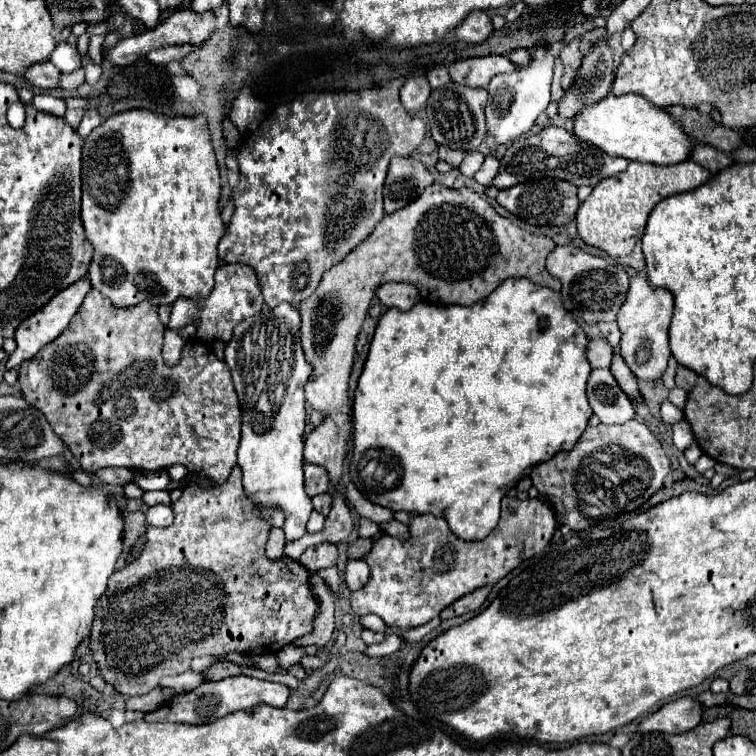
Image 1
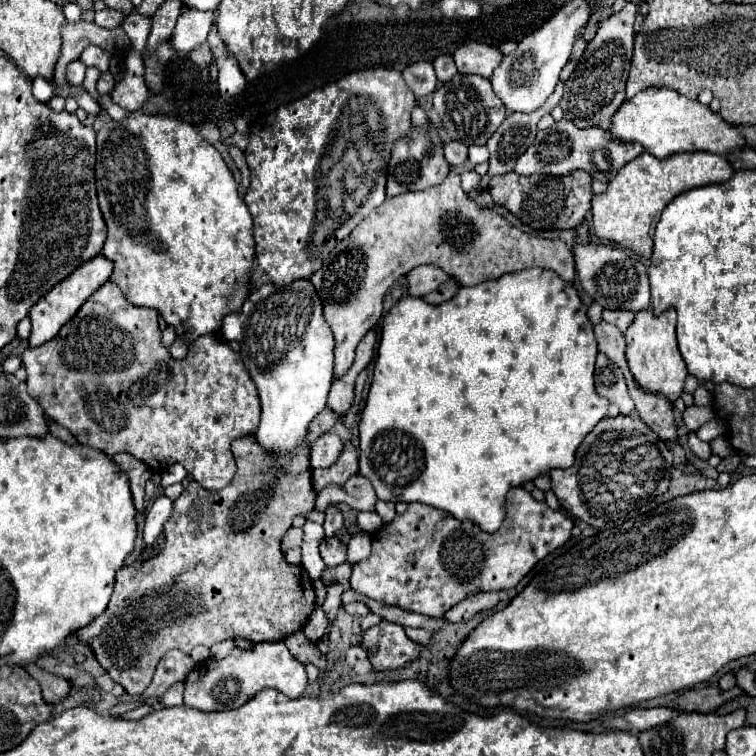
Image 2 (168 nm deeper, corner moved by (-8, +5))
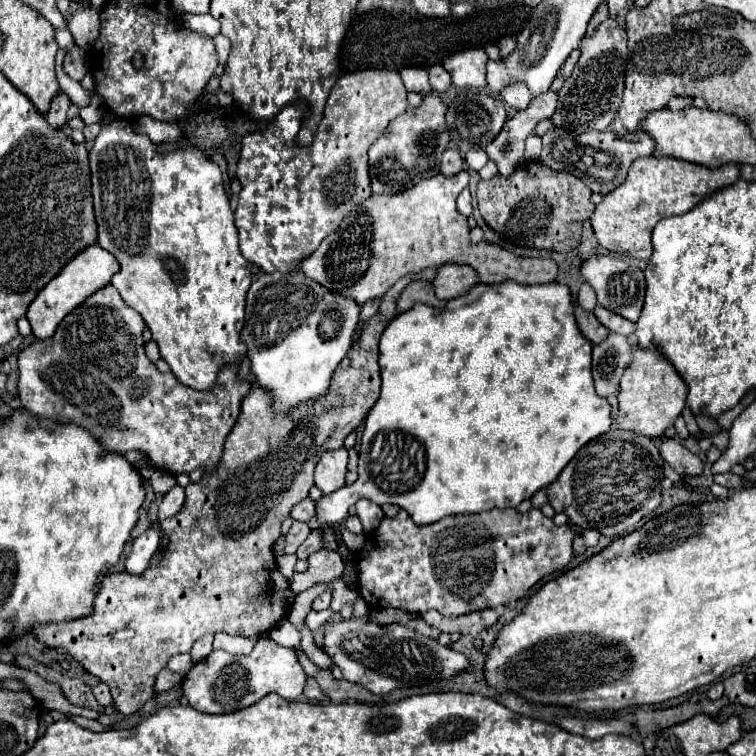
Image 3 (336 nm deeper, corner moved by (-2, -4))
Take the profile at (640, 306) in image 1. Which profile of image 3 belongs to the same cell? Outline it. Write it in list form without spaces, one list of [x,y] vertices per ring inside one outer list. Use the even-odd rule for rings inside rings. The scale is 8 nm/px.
[[[633,347],[633,361],[629,363],[629,369],[621,379],[621,391],[617,395],[619,411],[615,423],[619,429],[627,429],[649,439],[659,439],[665,435],[667,427],[671,427],[681,415],[685,407],[685,397],[685,381],[657,349]]]

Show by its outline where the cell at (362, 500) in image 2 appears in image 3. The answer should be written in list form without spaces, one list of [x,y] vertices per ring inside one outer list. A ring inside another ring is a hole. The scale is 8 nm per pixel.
[[[307,497],[291,509],[291,519],[305,523],[305,521],[309,521],[309,517],[313,517],[313,513],[315,513],[315,501]]]

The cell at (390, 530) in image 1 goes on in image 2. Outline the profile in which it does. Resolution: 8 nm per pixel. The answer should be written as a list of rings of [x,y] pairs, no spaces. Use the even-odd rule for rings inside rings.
[[[377,500],[375,512],[383,518],[385,524],[389,524],[389,522],[395,518],[395,504],[391,504],[391,502],[383,502],[383,500]]]

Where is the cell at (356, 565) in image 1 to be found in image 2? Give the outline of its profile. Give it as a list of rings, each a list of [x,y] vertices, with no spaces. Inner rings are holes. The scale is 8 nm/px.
[[[357,534],[347,544],[347,562],[353,566],[359,560],[365,560],[371,552],[371,538],[369,534]]]

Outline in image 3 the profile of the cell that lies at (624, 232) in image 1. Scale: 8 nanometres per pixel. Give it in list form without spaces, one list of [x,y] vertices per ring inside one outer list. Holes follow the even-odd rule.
[[[641,157],[633,161],[625,183],[613,189],[609,195],[605,195],[603,201],[595,207],[591,215],[595,237],[599,245],[609,251],[623,253],[635,259],[649,259],[653,253],[651,231],[661,219],[691,211],[705,197],[713,195],[715,191],[727,185],[733,185],[737,179],[737,163],[729,163],[721,169],[709,169],[673,157]]]

